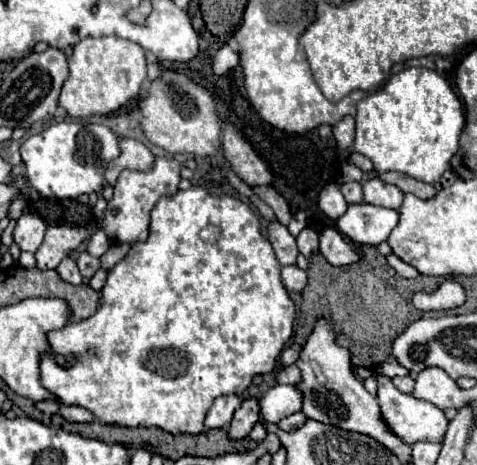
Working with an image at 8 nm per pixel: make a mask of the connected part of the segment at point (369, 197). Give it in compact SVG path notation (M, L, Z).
M378 178L364 182L362 192L364 192L364 202L374 206L384 206L384 208L398 208L404 198L404 192L400 188L386 184Z

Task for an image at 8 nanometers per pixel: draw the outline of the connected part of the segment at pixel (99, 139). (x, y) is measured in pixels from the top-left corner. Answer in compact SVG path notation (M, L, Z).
M58 122L44 132L30 136L20 148L26 178L46 198L78 198L82 194L100 192L104 186L104 170L108 162L120 156L118 136L104 124Z

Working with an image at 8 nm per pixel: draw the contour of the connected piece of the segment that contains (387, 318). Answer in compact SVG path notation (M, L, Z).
M314 254L310 258L310 266L308 266L308 284L302 290L302 306L300 310L304 314L300 314L302 318L298 318L298 328L294 334L294 340L302 346L306 342L306 338L312 332L312 326L316 322L316 318L326 318L332 322L334 330L340 334L338 336L338 344L346 346L352 354L352 364L354 366L364 366L368 370L374 370L376 364L380 362L394 362L396 358L392 356L392 340L402 334L412 322L416 322L418 318L426 316L422 312L418 312L416 308L412 308L412 294L416 292L416 280L406 280L402 276L398 276L392 268L388 268L382 260L382 254L364 254L360 262L350 264L350 266L332 266L322 254Z

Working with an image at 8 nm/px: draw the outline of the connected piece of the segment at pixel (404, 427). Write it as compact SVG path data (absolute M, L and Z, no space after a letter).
M380 380L378 382L378 396L376 396L378 404L380 404L380 412L382 418L388 426L388 430L398 436L404 444L414 444L418 440L432 440L432 442L442 442L444 432L448 428L448 420L444 416L444 412L440 408L436 408L430 402L412 398L410 394L402 394L400 390L394 388L392 380Z

